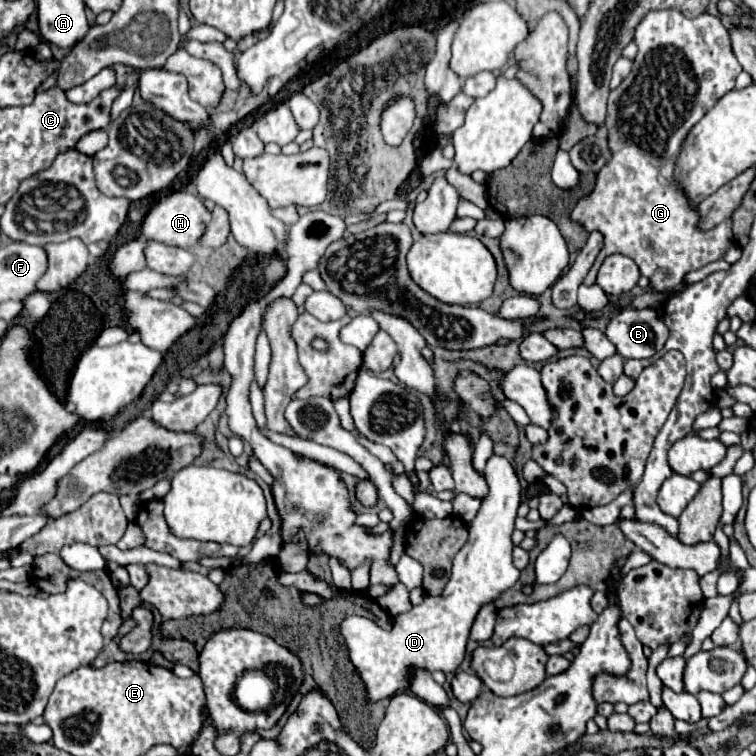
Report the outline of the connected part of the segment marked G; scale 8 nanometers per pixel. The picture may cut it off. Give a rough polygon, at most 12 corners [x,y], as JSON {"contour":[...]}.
{"contour":[[710,14],[638,22],[572,220],[652,290],[720,260],[672,172],[742,66]]}

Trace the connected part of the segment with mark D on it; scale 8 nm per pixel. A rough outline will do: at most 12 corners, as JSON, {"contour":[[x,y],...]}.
{"contour":[[488,460],[490,494],[444,592],[390,630],[346,616],[340,634],[368,702],[410,672],[456,672],[480,608],[518,580],[520,484]]}

